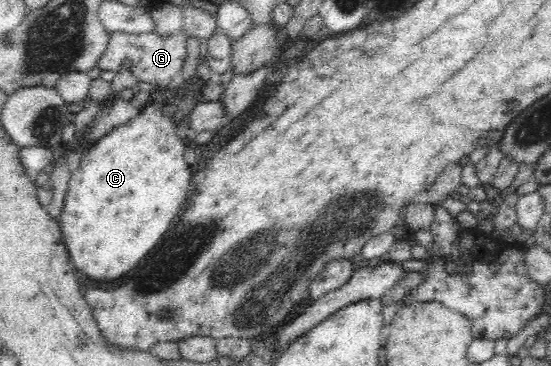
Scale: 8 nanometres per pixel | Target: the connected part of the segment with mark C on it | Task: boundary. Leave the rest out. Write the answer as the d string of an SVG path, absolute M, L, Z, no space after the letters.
M150 98L142 100L143 107L134 118L113 128L93 142L89 151L82 152L81 162L67 182L65 203L60 215L62 240L79 275L86 275L92 280L110 282L130 272L130 268L134 268L138 260L144 260L146 252L150 252L150 248L162 240L188 198L192 174L191 166L184 159L188 141L176 135L178 123L174 123L172 117L160 109L160 103Z

